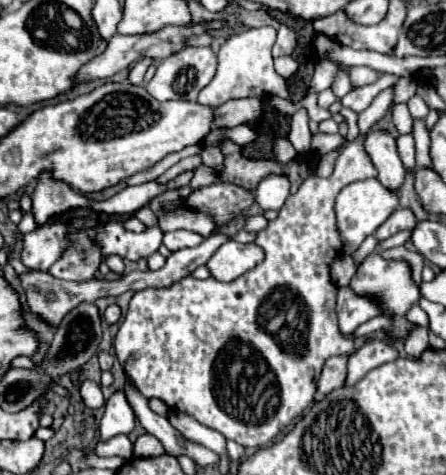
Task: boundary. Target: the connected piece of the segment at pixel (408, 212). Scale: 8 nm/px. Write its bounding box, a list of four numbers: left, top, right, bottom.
[376,209,416,241]

